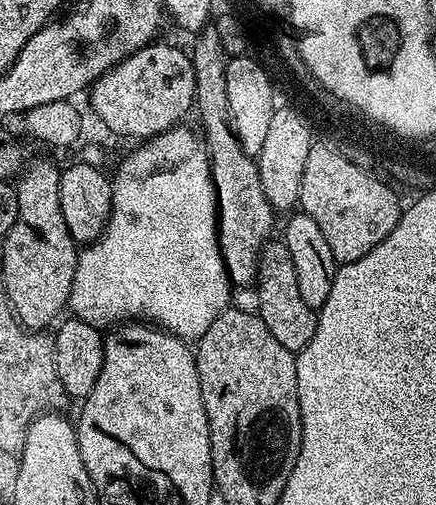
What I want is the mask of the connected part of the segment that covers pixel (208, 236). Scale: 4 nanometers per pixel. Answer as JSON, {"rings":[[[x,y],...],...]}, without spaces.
{"rings":[[[177,126],[167,128],[162,134],[147,137],[120,165],[116,168],[116,176],[112,180],[112,213],[108,219],[108,225],[104,227],[104,232],[93,244],[79,249],[76,265],[74,266],[74,282],[70,290],[68,308],[75,319],[93,324],[96,328],[104,330],[109,326],[115,326],[121,322],[147,322],[157,328],[162,328],[169,332],[171,336],[178,336],[185,342],[199,341],[206,330],[210,330],[210,325],[218,314],[222,314],[225,308],[229,307],[234,291],[234,285],[228,278],[228,271],[222,258],[220,249],[220,226],[216,214],[216,191],[214,182],[210,174],[210,162],[208,161],[208,151],[204,145],[199,131]]]}

